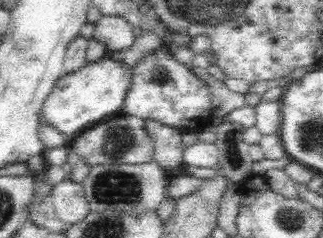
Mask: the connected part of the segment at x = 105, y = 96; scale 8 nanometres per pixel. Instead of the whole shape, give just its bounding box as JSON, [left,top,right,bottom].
[38,55,129,140]

